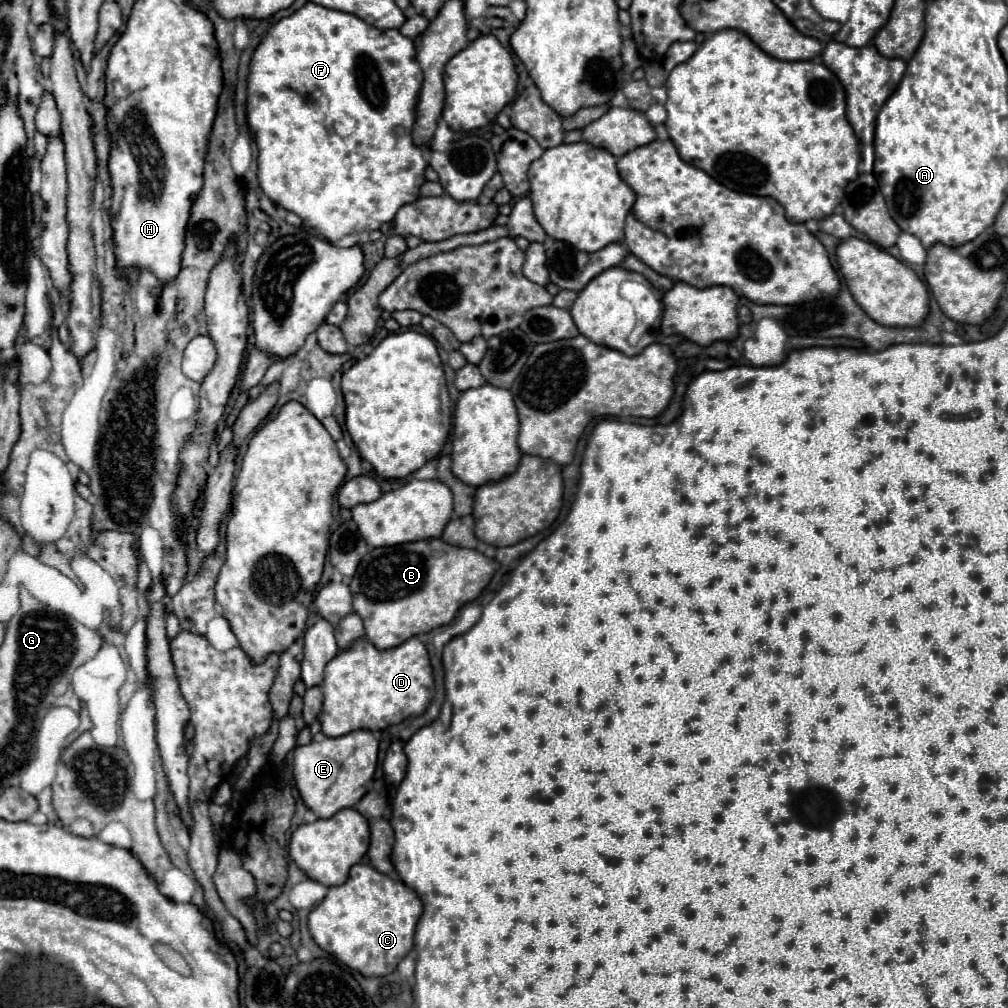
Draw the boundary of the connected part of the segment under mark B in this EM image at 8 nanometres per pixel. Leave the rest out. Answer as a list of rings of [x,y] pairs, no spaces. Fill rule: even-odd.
[[[428,538],[390,548],[376,548],[364,556],[364,560],[356,570],[356,576],[350,580],[354,612],[364,622],[366,640],[372,642],[378,650],[388,650],[400,646],[404,640],[412,636],[450,624],[464,604],[472,602],[482,594],[482,590],[494,576],[496,568],[498,568],[496,560],[486,558],[476,550],[450,546],[440,538]]]

